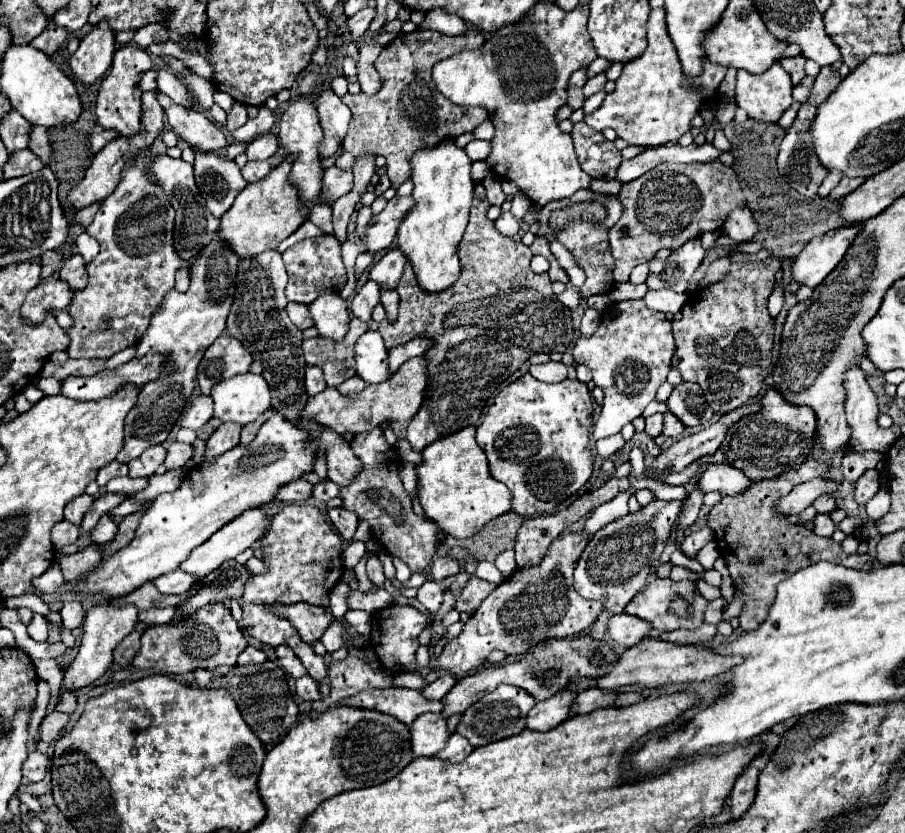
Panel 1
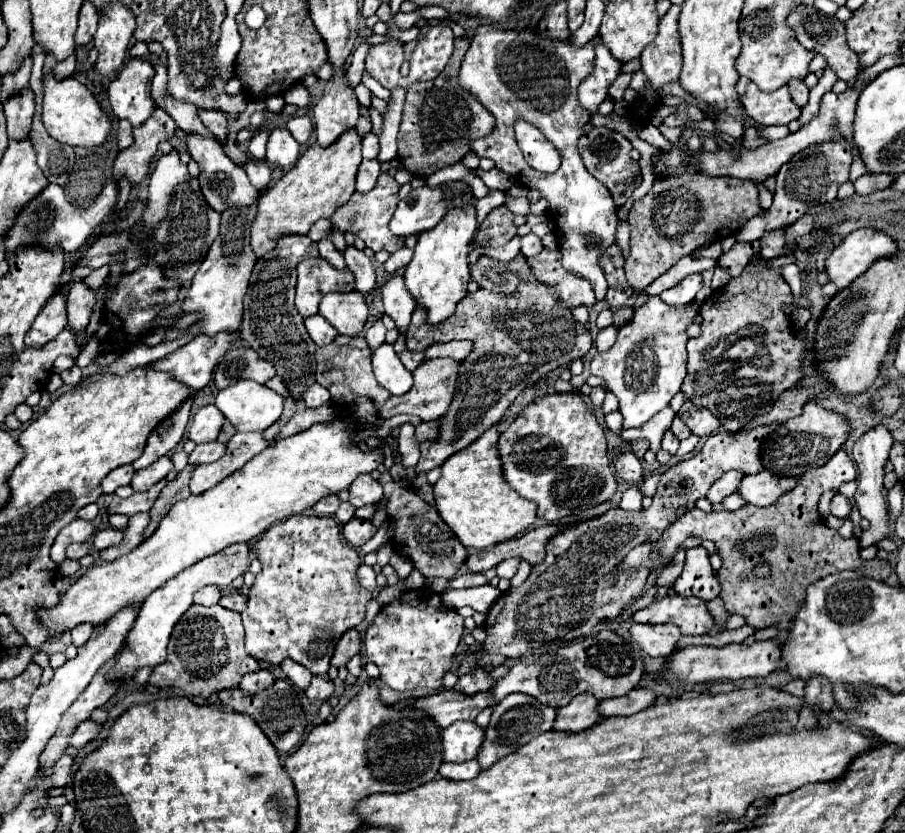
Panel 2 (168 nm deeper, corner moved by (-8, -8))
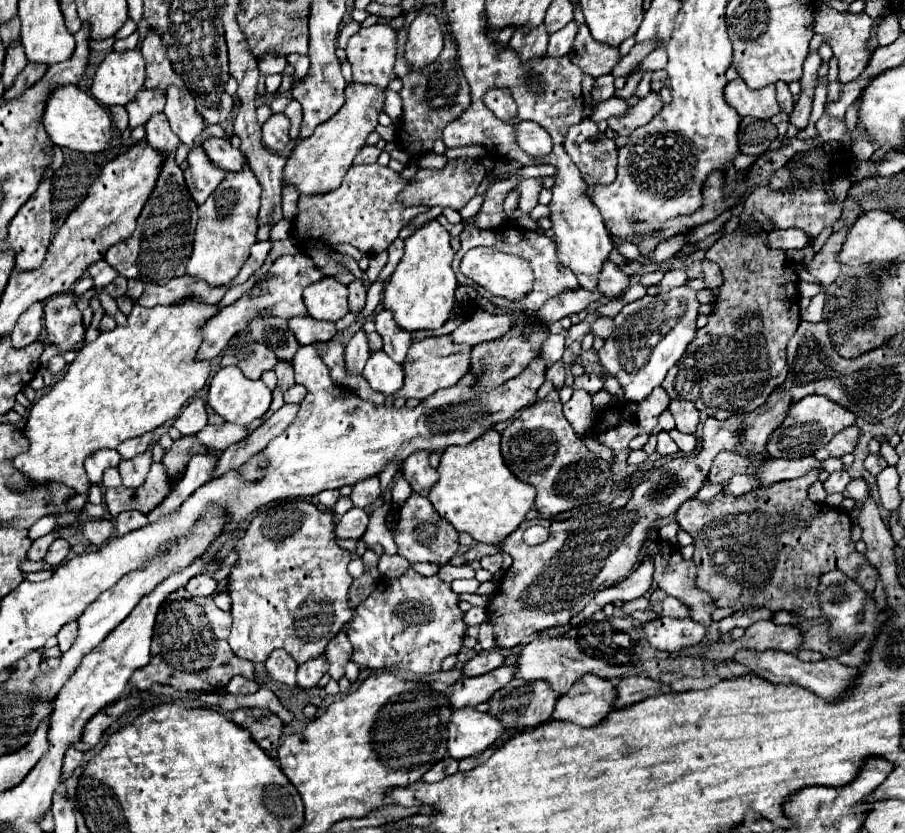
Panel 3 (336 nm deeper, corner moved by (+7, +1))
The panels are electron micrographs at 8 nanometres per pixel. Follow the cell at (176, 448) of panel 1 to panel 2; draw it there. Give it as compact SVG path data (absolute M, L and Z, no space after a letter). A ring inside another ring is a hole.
M209 442L209 444L197 444L195 450L189 454L189 464L209 464L221 458L225 452L225 444L221 442Z

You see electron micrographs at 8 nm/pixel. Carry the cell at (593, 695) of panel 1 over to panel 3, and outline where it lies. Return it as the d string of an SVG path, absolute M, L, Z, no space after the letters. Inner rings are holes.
M626 677L618 685L618 699L616 699L616 709L634 705L638 701L644 701L648 697L660 695L662 693L662 683L646 677Z

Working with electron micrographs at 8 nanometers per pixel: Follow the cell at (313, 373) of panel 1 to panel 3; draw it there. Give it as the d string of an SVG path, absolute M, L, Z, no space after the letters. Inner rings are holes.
M292 385L292 387L284 393L284 401L298 405L298 403L304 399L304 395L306 395L306 389L304 389L302 385Z

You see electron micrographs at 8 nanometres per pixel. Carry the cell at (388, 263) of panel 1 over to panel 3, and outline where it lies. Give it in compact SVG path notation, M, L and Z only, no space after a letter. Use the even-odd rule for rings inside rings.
M382 309L376 317L374 317L374 325L376 325L376 333L382 335L384 339L384 351L386 355L390 355L396 363L404 363L404 357L408 353L408 347L412 343L412 335L406 333L404 329L400 329L394 319L392 313Z

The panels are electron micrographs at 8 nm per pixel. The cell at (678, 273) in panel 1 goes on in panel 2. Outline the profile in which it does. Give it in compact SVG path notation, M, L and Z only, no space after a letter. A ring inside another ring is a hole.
M689 274L685 276L677 286L669 288L669 290L663 290L659 294L659 298L665 302L665 304L671 304L671 306L683 306L683 304L689 304L693 302L695 294L703 288L703 278L701 274Z

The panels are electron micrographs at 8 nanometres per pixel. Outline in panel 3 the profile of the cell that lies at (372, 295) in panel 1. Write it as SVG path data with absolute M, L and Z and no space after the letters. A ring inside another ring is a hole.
M360 329L352 335L352 339L348 341L346 345L346 351L344 351L344 361L346 361L346 367L348 367L348 373L362 373L366 361L370 357L370 351L368 351L368 341L366 341L366 333Z

